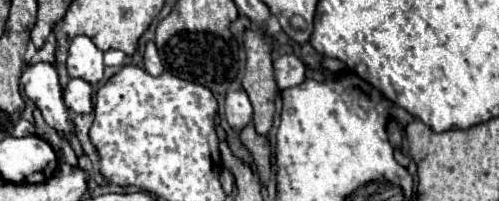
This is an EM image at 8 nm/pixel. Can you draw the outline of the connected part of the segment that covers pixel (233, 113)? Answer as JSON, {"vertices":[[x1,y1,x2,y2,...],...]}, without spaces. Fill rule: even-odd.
{"vertices":[[229,90,225,98,225,116,235,130,243,130,253,120,253,106,245,90]]}

